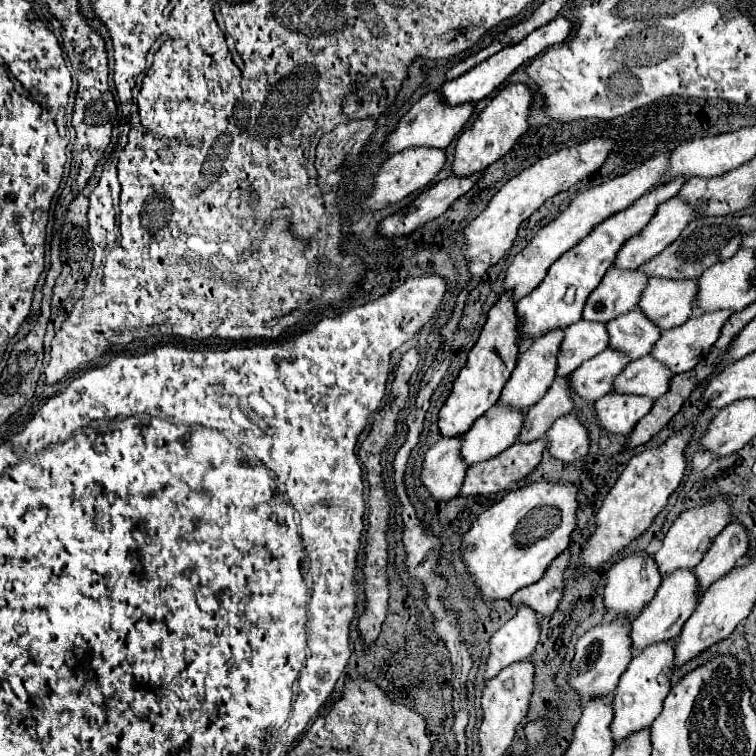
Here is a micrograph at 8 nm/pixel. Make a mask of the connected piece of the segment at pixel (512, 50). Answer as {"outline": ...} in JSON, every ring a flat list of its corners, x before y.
{"outline":[[555,17,551,23,535,29,533,33,529,33,523,41,515,43,515,45,509,45,505,49,501,49,499,53,495,53,493,57,485,59,483,63,479,63,475,69,469,69,467,73,463,73,461,77,457,77,455,81,445,81,443,87,439,89,439,95,441,95,441,101,447,103,447,105,461,105,461,103,477,103,481,99,485,99,487,95,491,95,519,65,527,63,529,59,537,57,541,51,545,51,547,47,551,45,557,45,557,43,563,43,567,39,567,35,571,33,573,29,573,21,571,19,565,19,565,17]]}

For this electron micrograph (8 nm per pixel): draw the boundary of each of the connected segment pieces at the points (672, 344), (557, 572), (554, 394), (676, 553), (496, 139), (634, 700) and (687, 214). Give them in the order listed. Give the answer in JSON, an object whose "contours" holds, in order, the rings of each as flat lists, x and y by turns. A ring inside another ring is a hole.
{"contours":[[[731,311,701,313,701,315,691,317,689,321,685,321,683,325,675,327,675,329,663,331,661,337,659,337,659,341,651,349,651,357,655,357,657,361,661,361,675,375,685,373,685,371,691,371,703,359,703,355,707,355,707,351,713,347,713,343,719,337,719,331,721,331,723,323,729,319,729,315,731,315]],[[561,553,551,567,543,573,543,579,533,583,531,587,519,589,509,601,513,605,527,605,537,615,551,615,557,609,557,603,561,599,561,585,563,585,563,571,567,569,569,553]],[[557,377,555,383,551,385,551,389,547,391,547,395,539,403,535,403,535,407,531,407,531,411,527,411,523,429,517,437,517,441,527,443,527,441,545,439,543,435,553,425,553,421,567,415,571,409,573,409,571,387,565,377]],[[715,495,703,507,697,507,697,509,681,513,679,519,673,523,673,527,667,531,667,535,663,539,663,547,653,555,661,577,667,577,675,569,693,569,703,559,703,555,707,553,707,549,711,547,713,539,729,523,729,519,731,519,731,507,719,495]],[[507,85,501,89,491,103,479,113,477,121,459,135,455,143,453,163,451,171,455,177,467,177,483,171,487,165,495,163,499,157,503,157,517,139,527,131,527,109,531,105,531,93,525,85]],[[673,641,651,645,631,659,627,671,619,679,613,699,615,717,611,721,611,737,615,747,629,735,647,729,657,719,657,715,663,709,663,701,671,691,671,673,673,673,671,665,673,665]],[[669,199,667,203,661,203,651,217,651,223,643,227,641,235,635,235,629,239,627,245,619,249,619,255,613,263,613,267,631,271,639,265,647,263,655,255,659,255,671,241,679,237,679,233,687,227,689,221,697,219,695,211,683,203,683,199]]]}

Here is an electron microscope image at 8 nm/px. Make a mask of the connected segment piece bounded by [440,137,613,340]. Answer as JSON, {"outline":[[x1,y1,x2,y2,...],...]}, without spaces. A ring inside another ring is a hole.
{"outline":[[591,139,591,141,585,141,581,145,575,145,575,147,569,147,569,149,561,149,559,153,553,153,541,161,537,161,535,165,531,165,529,169,521,171,517,177,509,179,497,193,495,197,489,201,487,209,479,213,477,219,473,219,465,231,463,231,463,237,465,237,465,247,463,247,463,257,467,261,467,267,469,267,469,273,471,273,471,281,465,285,465,289,461,289,459,297,457,297,457,305,453,309,452,316,449,322,441,329,441,335,444,340,452,340,457,331,457,325,459,323,459,317,461,317,461,309,463,309,463,303,469,295,469,291,479,283,479,279,485,275,485,271,495,265,505,253,507,249,513,245,515,237,517,237,517,231,519,231,519,225,533,213,537,211,549,197,561,193,561,191,567,191,569,187,573,187,577,181,581,181,583,177,591,175,593,171,597,171,603,161,607,159,609,151,611,151,611,139]]}

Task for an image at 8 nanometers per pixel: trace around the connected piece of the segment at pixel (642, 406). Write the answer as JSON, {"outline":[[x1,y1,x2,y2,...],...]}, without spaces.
{"outline":[[609,393,595,401,597,425,601,431,611,435,627,435,633,431,637,421,649,413,653,401,639,395,615,395]]}

